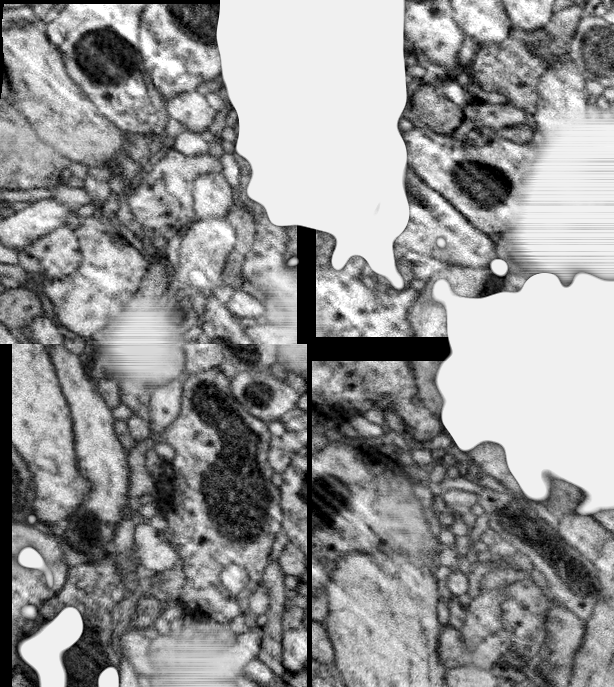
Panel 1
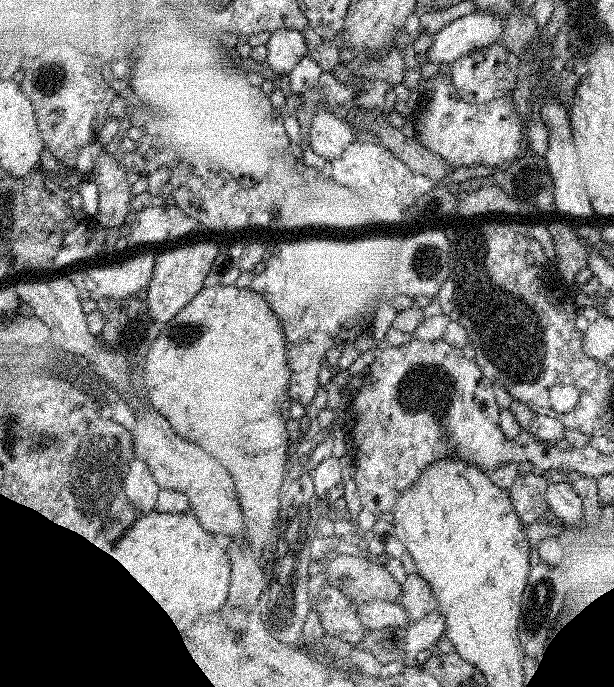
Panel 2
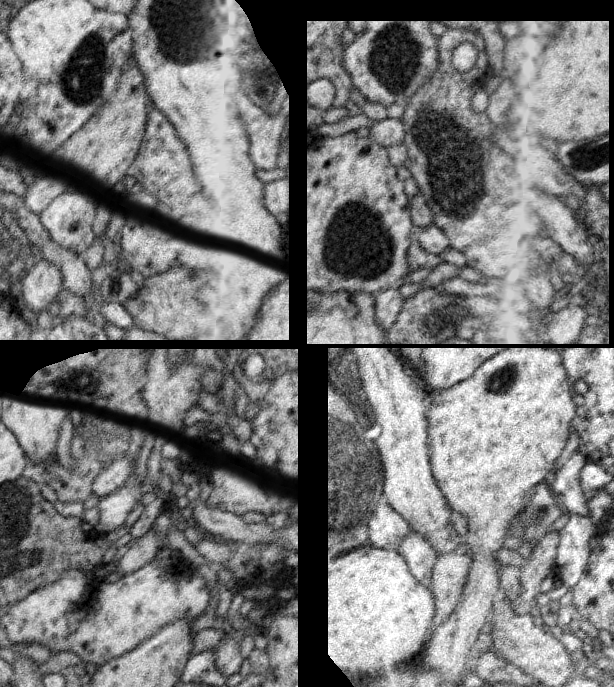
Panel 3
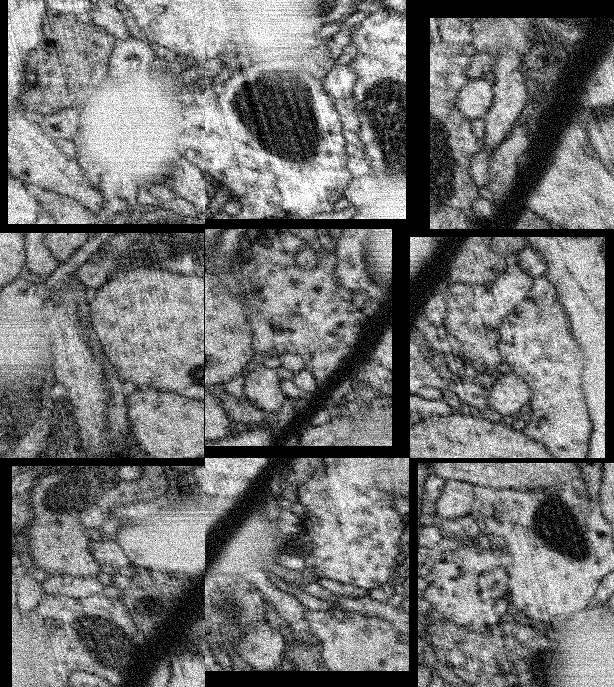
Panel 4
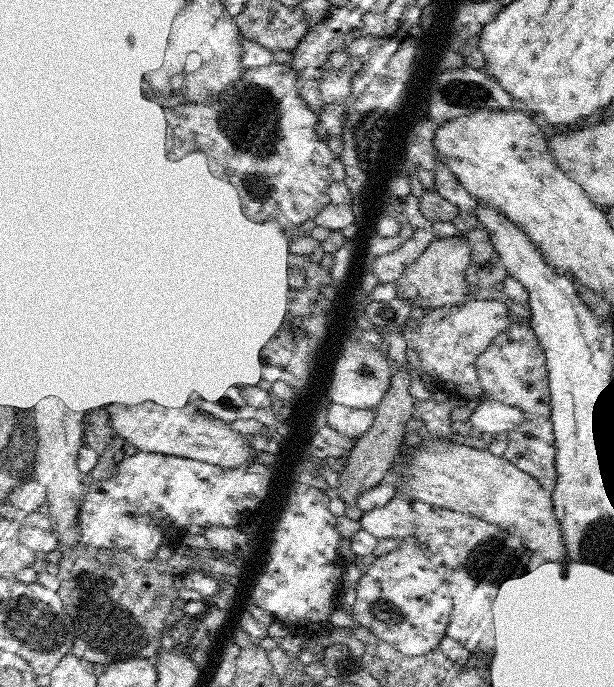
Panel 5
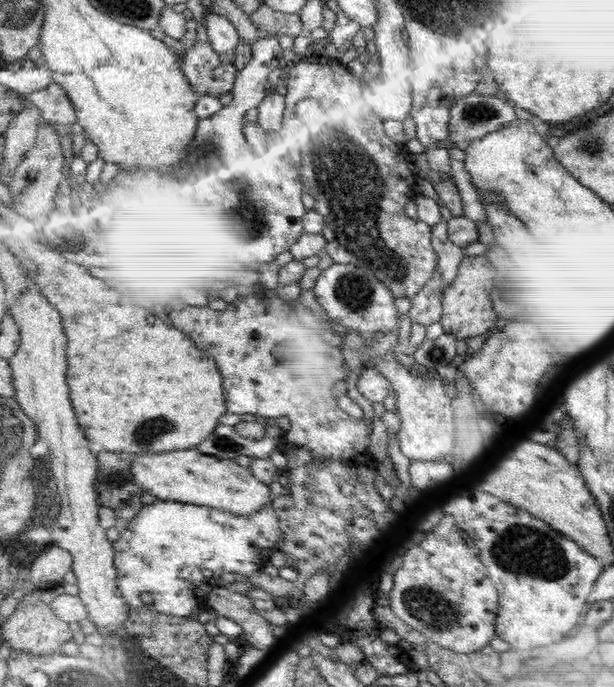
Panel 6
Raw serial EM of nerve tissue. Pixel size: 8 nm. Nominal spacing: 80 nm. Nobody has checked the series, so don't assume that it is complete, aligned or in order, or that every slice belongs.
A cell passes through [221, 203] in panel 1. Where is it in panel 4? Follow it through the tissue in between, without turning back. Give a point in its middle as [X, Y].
[383, 382]

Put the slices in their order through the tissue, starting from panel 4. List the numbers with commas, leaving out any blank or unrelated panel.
4, 3, 5, 6, 2, 1

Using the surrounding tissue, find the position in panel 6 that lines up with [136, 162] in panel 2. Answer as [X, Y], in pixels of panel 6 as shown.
[286, 614]

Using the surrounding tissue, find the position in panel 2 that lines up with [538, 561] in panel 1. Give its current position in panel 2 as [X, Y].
[300, 576]

